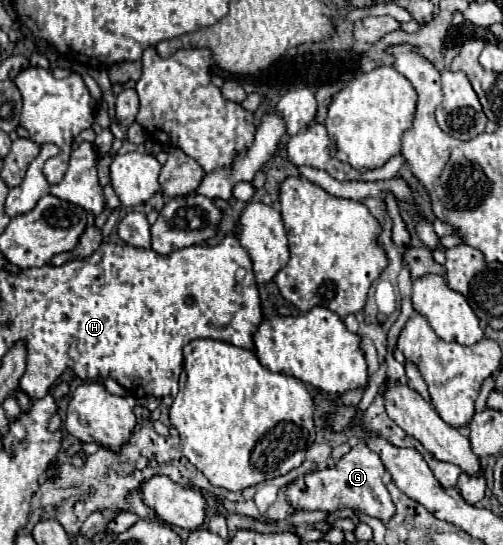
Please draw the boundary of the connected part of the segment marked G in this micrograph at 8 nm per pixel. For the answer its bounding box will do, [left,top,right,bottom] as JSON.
[284,442,396,522]

